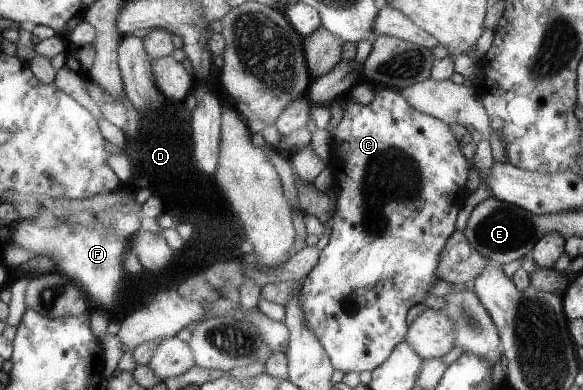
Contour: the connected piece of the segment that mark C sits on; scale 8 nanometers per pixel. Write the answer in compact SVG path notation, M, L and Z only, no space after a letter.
M374 86L374 99L367 105L355 103L351 98L346 99L344 117L331 136L328 146L330 159L328 159L327 166L332 169L337 191L332 225L330 225L332 233L330 233L328 245L320 253L318 264L308 273L303 281L303 287L300 287L300 303L304 309L304 319L306 319L308 329L312 329L314 335L321 341L334 369L340 370L344 374L372 372L383 365L388 357L391 357L391 354L395 352L396 345L406 340L409 329L406 323L408 309L422 303L424 297L430 293L434 281L438 279L440 257L443 250L447 248L448 241L457 231L454 223L456 223L456 215L458 215L462 189L468 179L468 161L460 153L458 141L450 133L446 122L420 113L398 90L386 86Z

